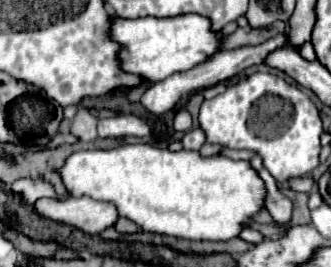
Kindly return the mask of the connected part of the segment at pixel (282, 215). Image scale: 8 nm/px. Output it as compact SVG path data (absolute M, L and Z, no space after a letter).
M259 170L261 178L265 178L265 186L269 186L269 202L265 202L269 214L273 216L275 222L279 224L289 224L291 222L291 200L283 196L277 188L277 180L269 174L269 170Z

